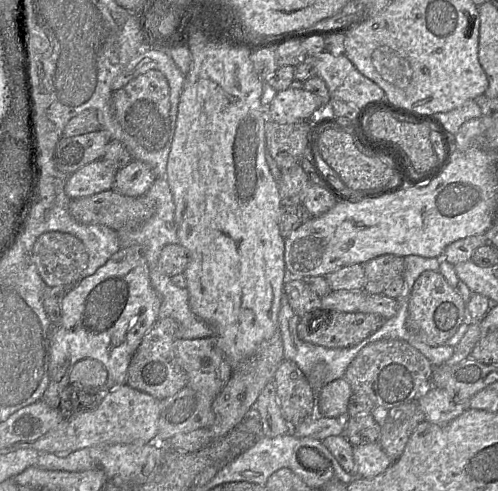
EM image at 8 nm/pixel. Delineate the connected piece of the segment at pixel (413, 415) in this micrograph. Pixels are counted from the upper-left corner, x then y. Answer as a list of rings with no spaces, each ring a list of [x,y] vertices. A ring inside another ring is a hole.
[[[416,400],[389,409],[378,443],[393,462],[401,456],[409,437],[424,419]]]

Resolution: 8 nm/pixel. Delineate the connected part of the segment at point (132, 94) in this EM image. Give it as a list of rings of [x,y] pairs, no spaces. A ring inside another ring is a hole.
[[[157,70],[148,71],[129,82],[112,95],[116,117],[123,130],[129,134],[129,140],[124,142],[130,151],[139,159],[147,161],[157,178],[166,178],[166,167],[171,150],[175,130],[175,122],[170,116],[170,89],[165,76]]]

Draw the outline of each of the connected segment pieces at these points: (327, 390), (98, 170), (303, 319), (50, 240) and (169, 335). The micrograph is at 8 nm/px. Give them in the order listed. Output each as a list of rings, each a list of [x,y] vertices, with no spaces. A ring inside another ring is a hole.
[[[344,377],[324,385],[317,394],[317,412],[326,418],[345,418],[348,402],[353,394],[350,384]]]
[[[96,160],[68,176],[65,193],[70,199],[79,199],[111,190],[117,172],[110,163]]]
[[[328,310],[330,315],[307,313],[299,317],[298,337],[310,344],[326,348],[348,348],[359,344],[375,333],[385,323],[385,318],[375,313],[341,312]],[[325,318],[325,325],[313,329],[310,319]]]
[[[48,232],[39,236],[34,245],[34,259],[42,280],[52,289],[68,289],[80,282],[81,274],[88,265],[88,253],[84,244],[76,237],[62,232]]]
[[[172,318],[156,320],[131,357],[126,385],[160,401],[175,395],[187,386],[187,375],[179,364],[174,351],[174,343],[177,340],[175,331],[176,323]]]

